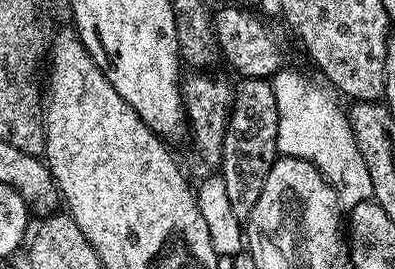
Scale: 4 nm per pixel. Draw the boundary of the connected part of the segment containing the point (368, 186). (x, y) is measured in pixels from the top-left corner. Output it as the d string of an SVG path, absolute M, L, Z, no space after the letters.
M290 68L277 71L270 83L276 96L277 150L312 162L331 183L344 207L372 201L373 180L369 180L369 168L365 168L365 160L357 148L348 115L331 99L332 91L322 90L313 79Z

